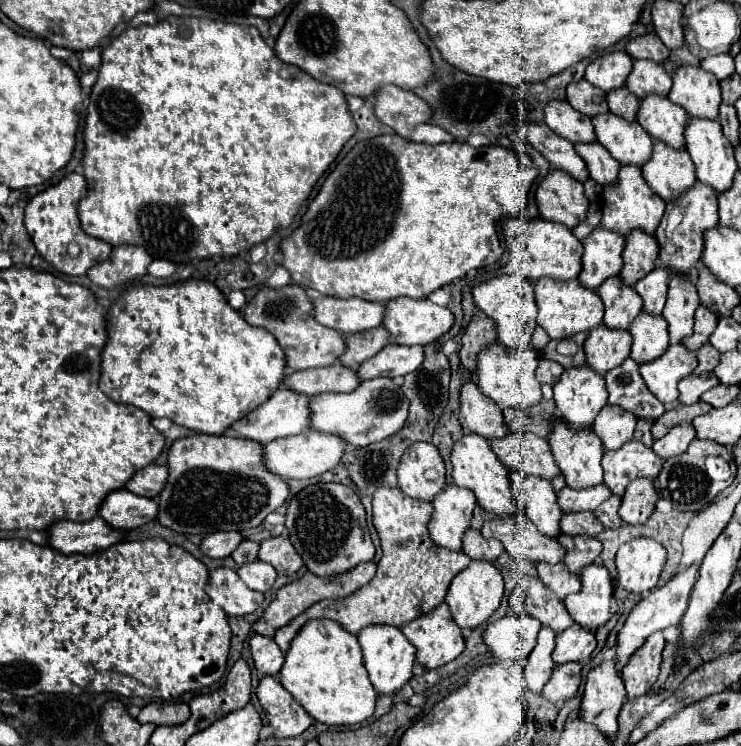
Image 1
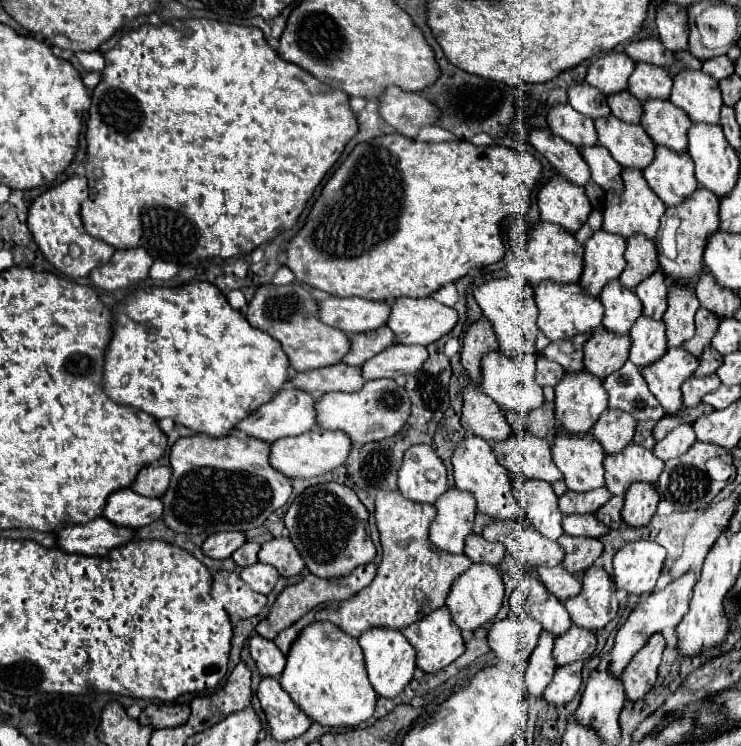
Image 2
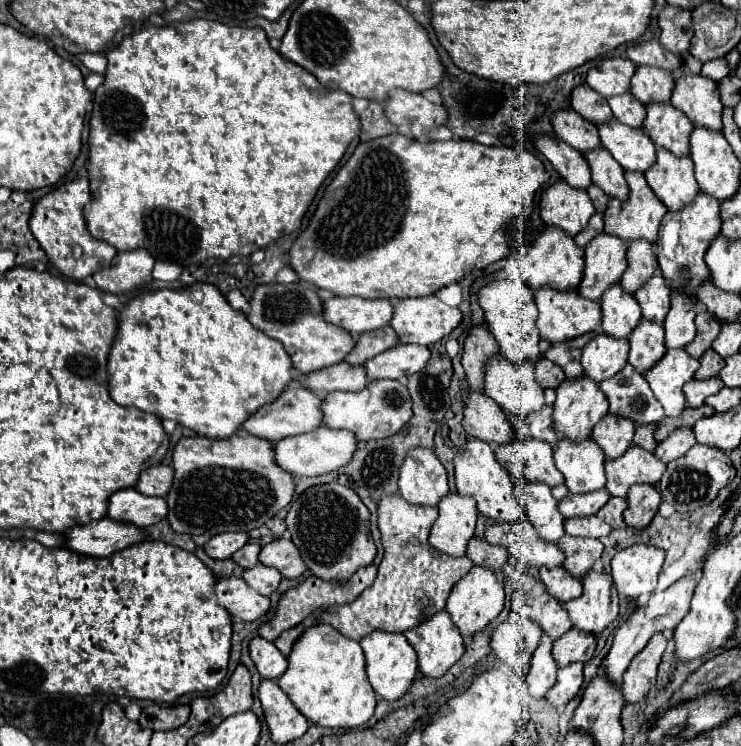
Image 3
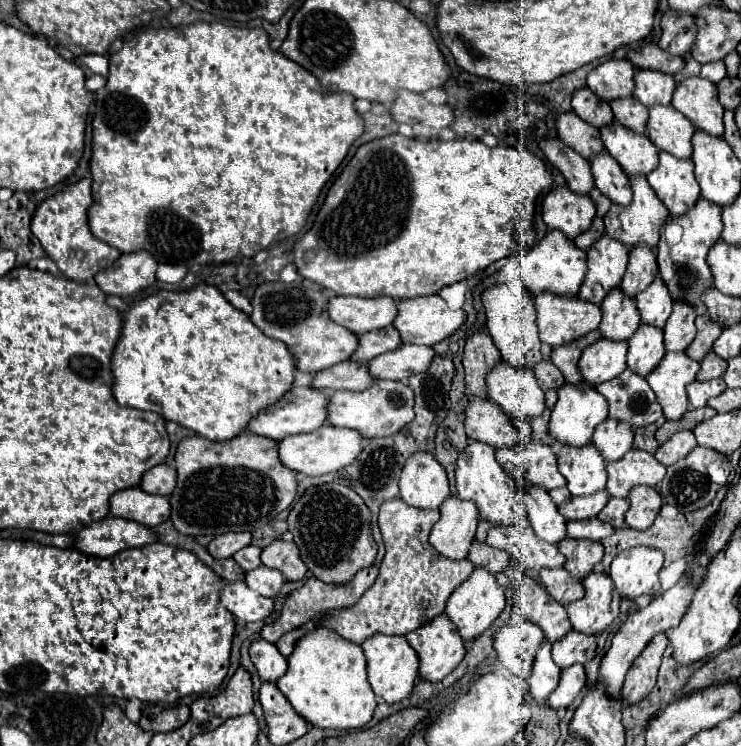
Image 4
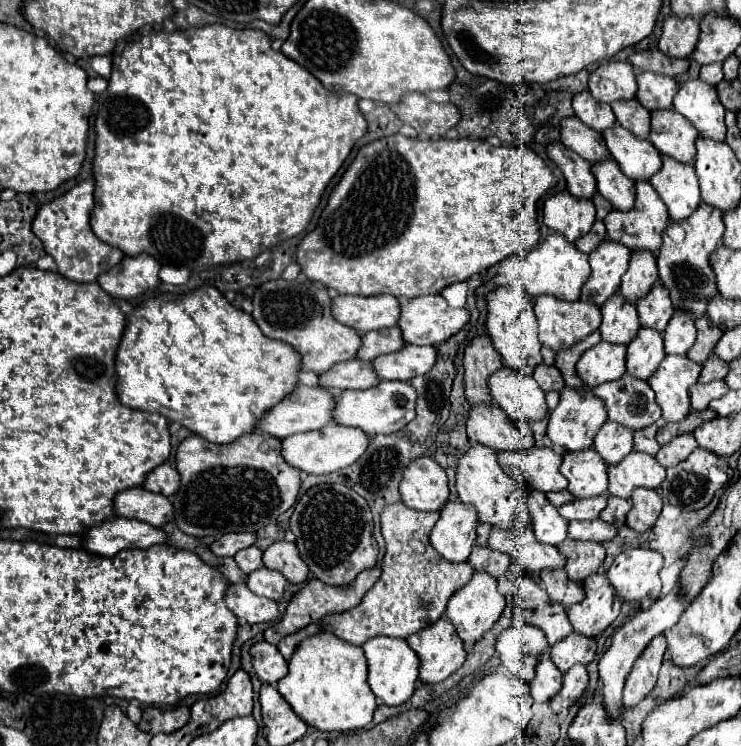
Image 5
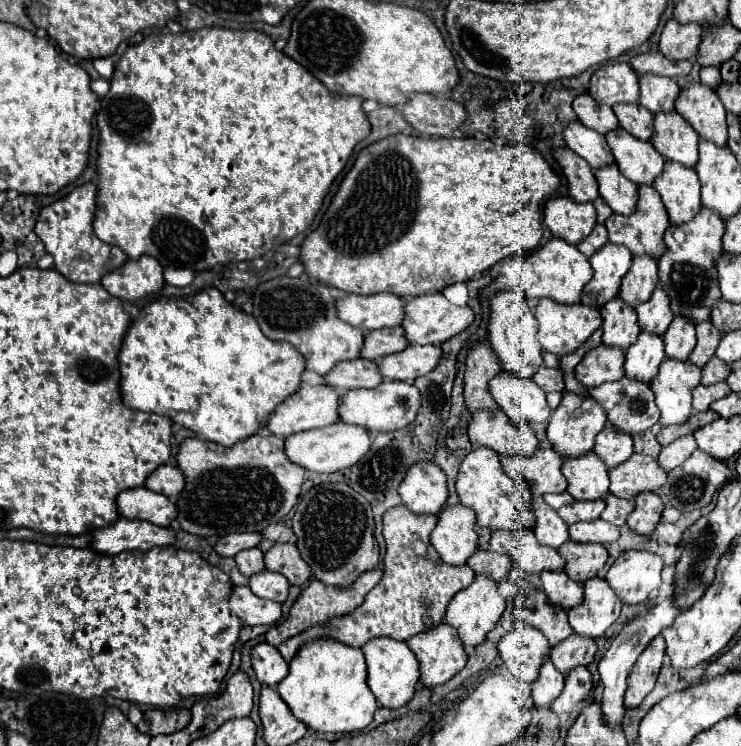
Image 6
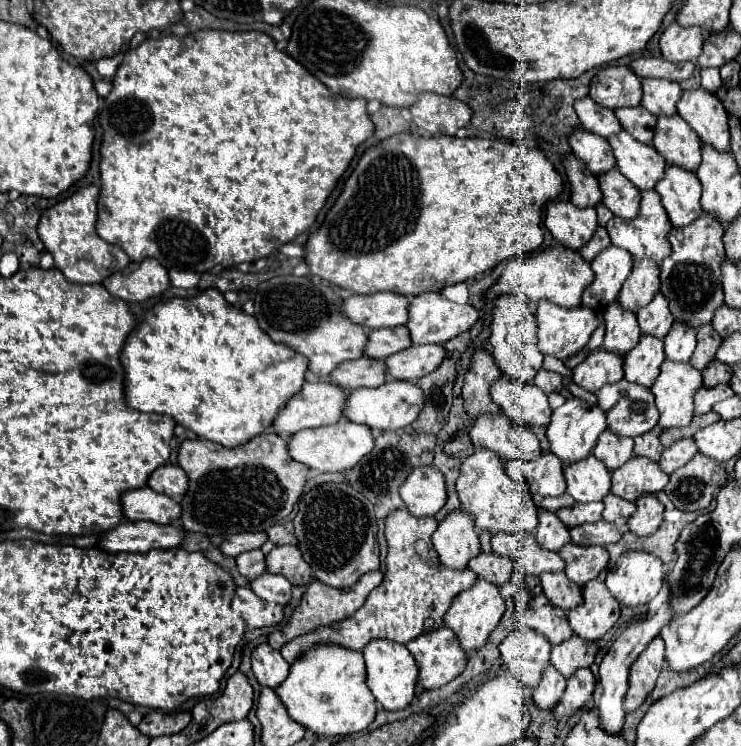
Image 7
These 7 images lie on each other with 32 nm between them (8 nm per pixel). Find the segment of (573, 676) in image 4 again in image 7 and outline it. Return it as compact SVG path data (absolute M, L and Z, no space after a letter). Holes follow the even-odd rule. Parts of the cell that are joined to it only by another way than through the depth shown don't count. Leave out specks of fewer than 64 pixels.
M578 668L566 684L564 696L558 700L558 704L552 708L552 712L562 718L562 716L572 716L578 708L586 706L588 700L592 698L596 680L588 668Z

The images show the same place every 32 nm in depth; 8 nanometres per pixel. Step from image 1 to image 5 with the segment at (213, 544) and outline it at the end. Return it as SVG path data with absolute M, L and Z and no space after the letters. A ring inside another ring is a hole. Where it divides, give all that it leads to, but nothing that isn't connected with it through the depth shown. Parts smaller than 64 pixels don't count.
M230 532L230 534L224 534L220 536L216 542L210 544L210 550L214 556L234 556L238 550L242 548L248 548L256 542L256 534L250 534L250 532L242 532L242 534L236 534L236 532Z

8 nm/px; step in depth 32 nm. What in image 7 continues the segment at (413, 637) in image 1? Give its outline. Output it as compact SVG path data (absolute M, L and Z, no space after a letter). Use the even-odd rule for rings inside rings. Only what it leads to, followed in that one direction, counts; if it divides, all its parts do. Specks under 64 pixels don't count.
M446 626L420 634L406 646L418 662L418 684L424 690L448 684L466 668L466 652L460 648L456 634Z

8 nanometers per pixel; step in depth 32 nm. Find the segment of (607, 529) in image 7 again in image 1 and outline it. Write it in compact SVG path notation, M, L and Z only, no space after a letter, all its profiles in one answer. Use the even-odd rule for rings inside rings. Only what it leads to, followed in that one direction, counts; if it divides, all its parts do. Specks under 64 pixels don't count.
M568 512L560 518L560 532L564 534L588 534L598 536L604 526L596 520L592 512Z

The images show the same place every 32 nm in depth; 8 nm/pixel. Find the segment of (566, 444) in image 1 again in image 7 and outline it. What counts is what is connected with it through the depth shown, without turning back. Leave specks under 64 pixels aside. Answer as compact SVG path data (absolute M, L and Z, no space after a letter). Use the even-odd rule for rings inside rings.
M594 454L564 466L568 494L576 502L598 502L610 492L610 472Z

